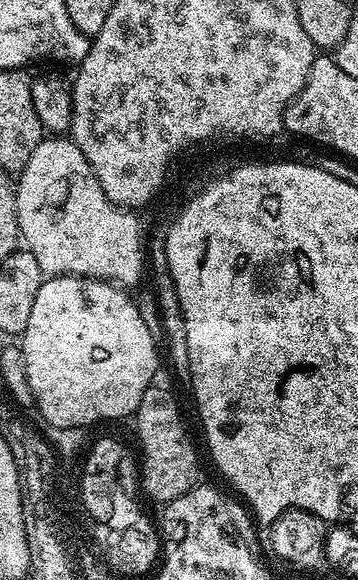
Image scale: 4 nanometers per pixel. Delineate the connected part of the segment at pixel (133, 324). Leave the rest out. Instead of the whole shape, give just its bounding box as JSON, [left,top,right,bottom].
[22,274,160,430]

